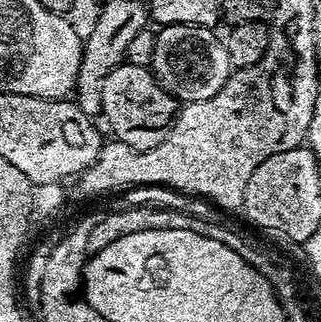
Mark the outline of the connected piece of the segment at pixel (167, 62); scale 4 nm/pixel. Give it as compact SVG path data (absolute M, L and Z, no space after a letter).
M172 29L169 35L155 40L152 49L150 70L156 76L157 83L171 95L177 104L202 103L210 101L214 93L223 89L230 78L230 64L227 50L216 43L207 43L196 35L179 35Z

